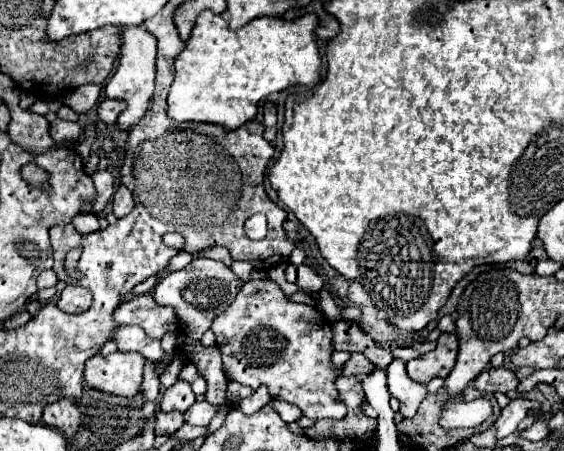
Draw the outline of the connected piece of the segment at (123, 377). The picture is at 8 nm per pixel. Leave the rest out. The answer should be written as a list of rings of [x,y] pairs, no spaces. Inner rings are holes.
[[[135,352],[93,356],[85,364],[85,386],[123,398],[133,398],[141,390],[143,366],[145,358]],[[97,372],[101,378],[97,378]]]

